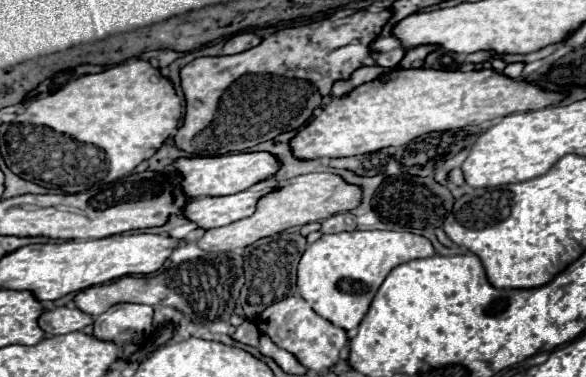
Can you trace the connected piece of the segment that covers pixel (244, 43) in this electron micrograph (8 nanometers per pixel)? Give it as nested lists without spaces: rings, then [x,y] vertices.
[[[241,32],[241,34],[235,34],[231,36],[225,46],[223,46],[223,54],[239,54],[239,52],[245,52],[253,46],[257,46],[261,42],[261,38],[253,32]]]

